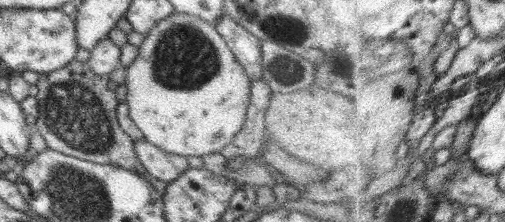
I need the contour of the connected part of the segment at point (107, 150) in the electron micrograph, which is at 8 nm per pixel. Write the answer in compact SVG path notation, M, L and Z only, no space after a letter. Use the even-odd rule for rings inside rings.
M72 61L52 73L42 73L38 81L39 116L33 130L40 133L49 149L102 165L118 165L146 175L135 150L134 140L122 131L117 118L115 91L108 89L109 75L94 75L87 63Z

